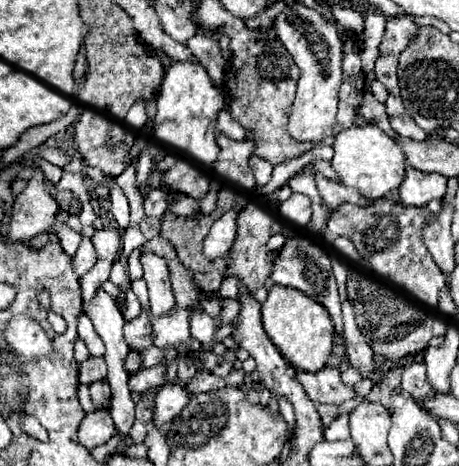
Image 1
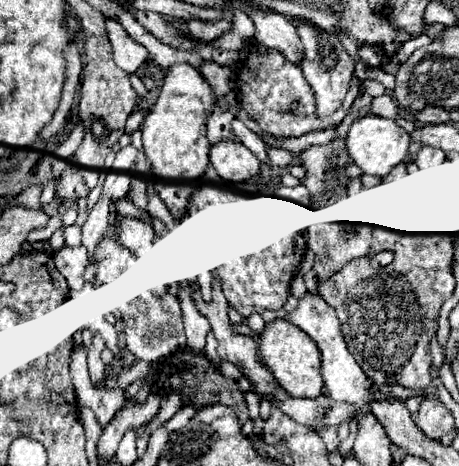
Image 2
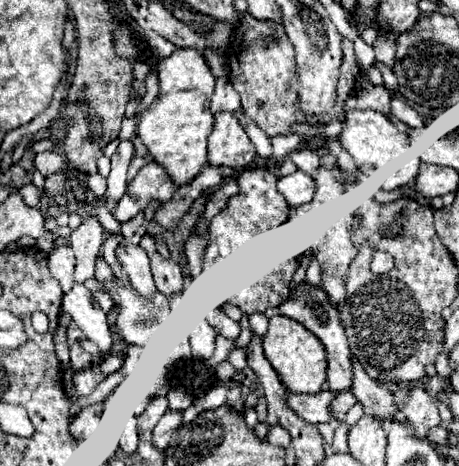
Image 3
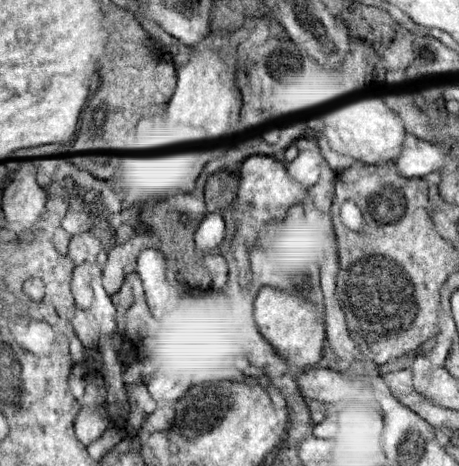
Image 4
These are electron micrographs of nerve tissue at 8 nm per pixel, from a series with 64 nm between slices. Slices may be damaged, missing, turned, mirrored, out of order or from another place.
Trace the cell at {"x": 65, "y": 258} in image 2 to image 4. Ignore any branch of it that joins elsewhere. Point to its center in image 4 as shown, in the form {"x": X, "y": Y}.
{"x": 83, "y": 248}

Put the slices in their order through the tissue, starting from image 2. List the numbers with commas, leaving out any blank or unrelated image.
2, 3, 1, 4

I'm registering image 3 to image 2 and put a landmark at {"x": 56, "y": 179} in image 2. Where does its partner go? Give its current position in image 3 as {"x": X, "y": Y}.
{"x": 47, "y": 185}

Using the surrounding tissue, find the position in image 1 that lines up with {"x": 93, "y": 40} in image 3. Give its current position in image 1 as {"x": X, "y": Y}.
{"x": 97, "y": 63}

